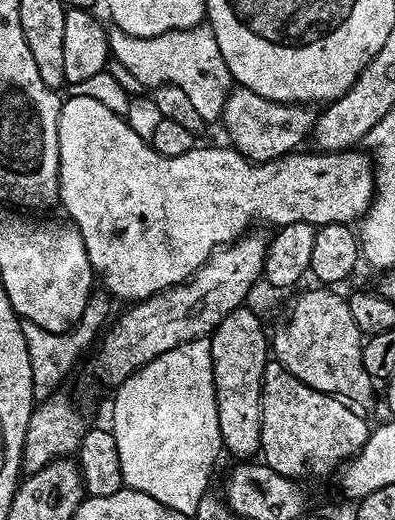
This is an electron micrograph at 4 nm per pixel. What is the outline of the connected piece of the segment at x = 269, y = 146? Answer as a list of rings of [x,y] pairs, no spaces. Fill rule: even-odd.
[[[242,86],[232,87],[227,93],[221,124],[227,127],[227,136],[236,152],[252,164],[268,164],[282,156],[290,156],[300,147],[303,139],[315,131],[316,109],[307,104],[286,104],[270,100]]]

